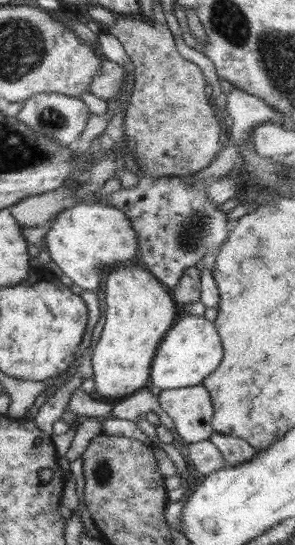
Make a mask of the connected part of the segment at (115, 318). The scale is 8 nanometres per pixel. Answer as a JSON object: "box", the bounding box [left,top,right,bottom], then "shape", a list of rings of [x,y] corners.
{"box":[92,264,180,400],"shape":[[[133,264],[108,275],[105,325],[92,355],[96,396],[116,400],[131,395],[149,381],[155,352],[179,318],[180,307],[145,267]]]}

